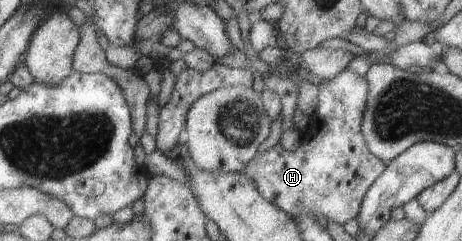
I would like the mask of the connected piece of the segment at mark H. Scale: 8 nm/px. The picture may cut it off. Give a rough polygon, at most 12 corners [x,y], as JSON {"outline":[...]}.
{"outline":[[347,69],[319,97],[295,151],[244,174],[292,218],[357,217],[386,164],[361,135],[367,79]]}

